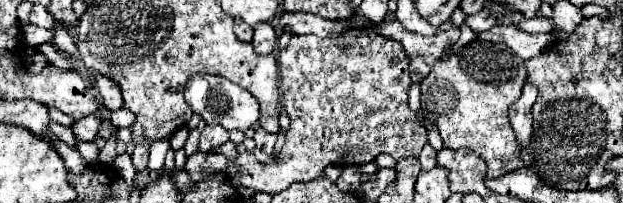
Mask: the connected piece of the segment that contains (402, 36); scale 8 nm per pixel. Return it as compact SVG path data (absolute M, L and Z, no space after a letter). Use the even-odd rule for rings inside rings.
M398 20L382 22L380 28L376 28L376 32L398 40L406 48L406 54L410 58L412 82L422 82L432 70L434 62L442 56L442 52L446 52L458 40L458 34L460 34L460 30L452 26L450 30L434 38L422 38L418 34L410 34L408 30L404 30L404 26Z

